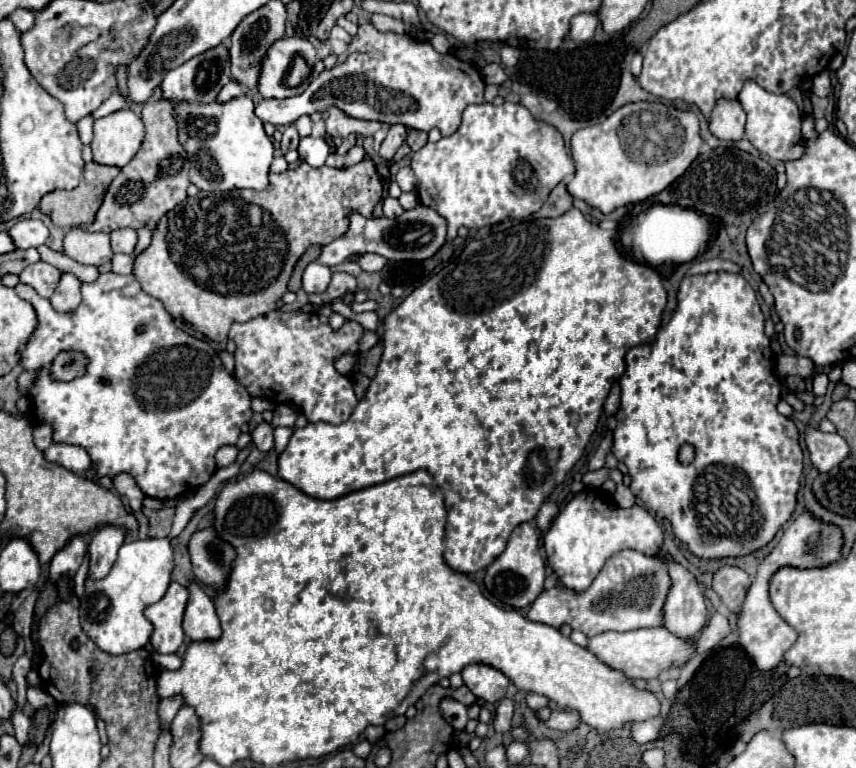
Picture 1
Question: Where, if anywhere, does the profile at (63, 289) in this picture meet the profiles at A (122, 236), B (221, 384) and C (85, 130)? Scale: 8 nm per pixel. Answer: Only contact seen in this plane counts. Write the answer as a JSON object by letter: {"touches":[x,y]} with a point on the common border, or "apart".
{"A":"apart","B":{"touches":[67,311]},"C":"apart"}

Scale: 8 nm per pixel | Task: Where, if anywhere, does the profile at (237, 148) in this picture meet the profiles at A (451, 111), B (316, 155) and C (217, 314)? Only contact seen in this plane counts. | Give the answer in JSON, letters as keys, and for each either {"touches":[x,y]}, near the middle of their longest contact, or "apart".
{"A":{"touches":[256,114]},"B":"apart","C":{"touches":[238,188]}}

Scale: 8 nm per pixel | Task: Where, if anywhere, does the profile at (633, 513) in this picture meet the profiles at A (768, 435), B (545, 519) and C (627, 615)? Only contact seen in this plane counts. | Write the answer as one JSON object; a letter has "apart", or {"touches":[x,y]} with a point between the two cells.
{"A":{"touches":[648,509]},"B":{"touches":[551,521]},"C":{"touches":[605,563]}}

